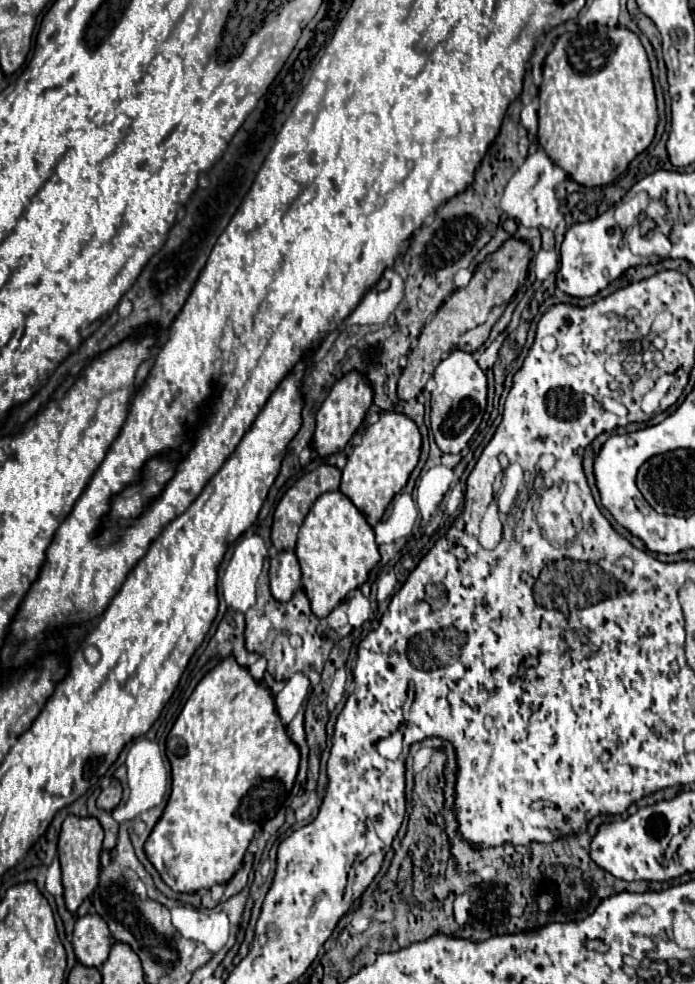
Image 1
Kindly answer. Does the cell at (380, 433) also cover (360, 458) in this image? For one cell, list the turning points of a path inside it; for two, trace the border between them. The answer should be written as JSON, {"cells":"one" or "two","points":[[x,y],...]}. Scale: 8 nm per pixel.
{"cells":"one","points":[[365,444]]}

